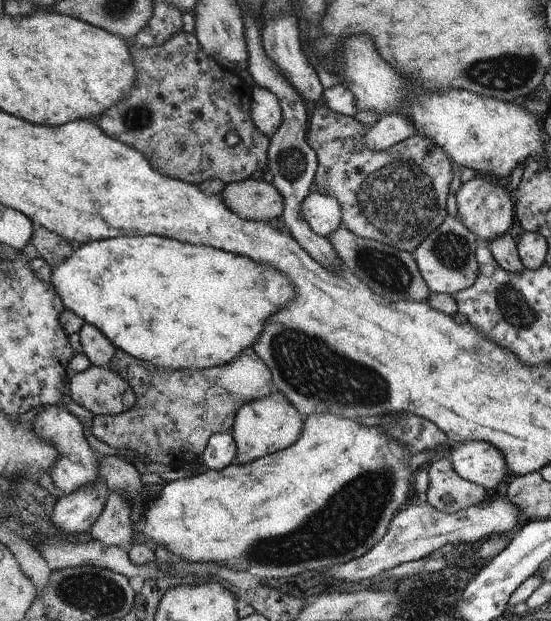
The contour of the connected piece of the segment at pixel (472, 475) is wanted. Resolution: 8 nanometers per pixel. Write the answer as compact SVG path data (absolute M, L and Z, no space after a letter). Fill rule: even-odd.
M467 441L451 450L455 469L465 480L481 485L487 491L497 488L507 476L504 453L485 441Z

